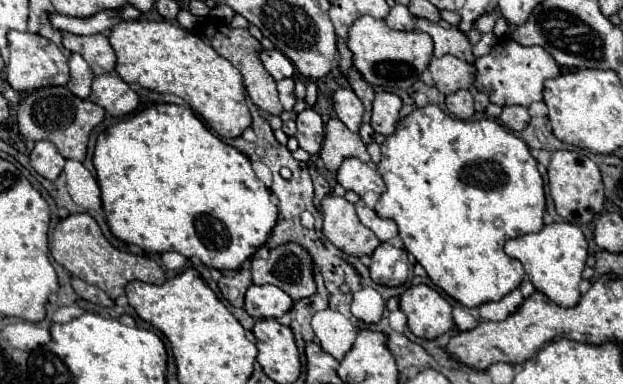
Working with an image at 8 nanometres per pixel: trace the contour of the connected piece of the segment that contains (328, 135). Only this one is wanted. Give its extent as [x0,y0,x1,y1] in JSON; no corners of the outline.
[320,119,370,171]

